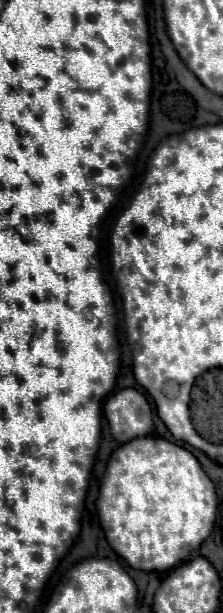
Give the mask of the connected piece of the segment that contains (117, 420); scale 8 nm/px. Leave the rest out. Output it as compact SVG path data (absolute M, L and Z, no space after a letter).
M125 388L105 402L105 416L117 442L129 442L153 432L153 408L135 388Z

